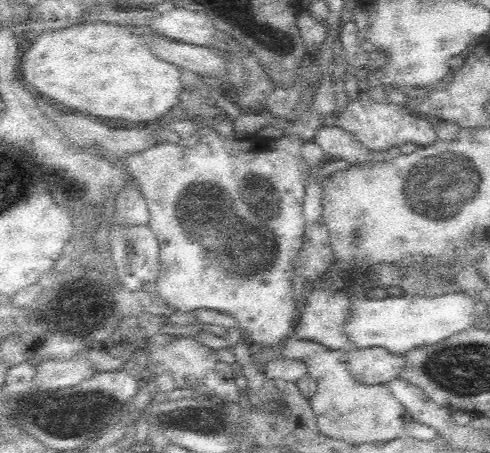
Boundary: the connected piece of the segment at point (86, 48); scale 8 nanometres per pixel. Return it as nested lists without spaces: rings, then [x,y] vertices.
[[[84,22],[64,30],[52,30],[38,36],[34,42],[28,42],[32,48],[22,50],[22,82],[34,84],[40,94],[48,94],[50,98],[74,108],[82,114],[98,116],[98,118],[122,118],[128,122],[152,122],[174,110],[178,104],[178,96],[182,90],[180,70],[160,58],[156,58],[146,38],[138,32],[128,32],[134,28],[116,26],[108,22]]]

